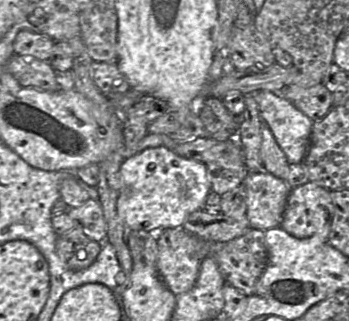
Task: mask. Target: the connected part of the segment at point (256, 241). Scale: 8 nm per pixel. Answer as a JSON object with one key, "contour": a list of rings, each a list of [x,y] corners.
{"contour":[[[249,228],[242,235],[230,241],[210,243],[210,256],[216,260],[226,283],[238,289],[245,296],[253,295],[267,265],[268,255],[264,231]]]}

